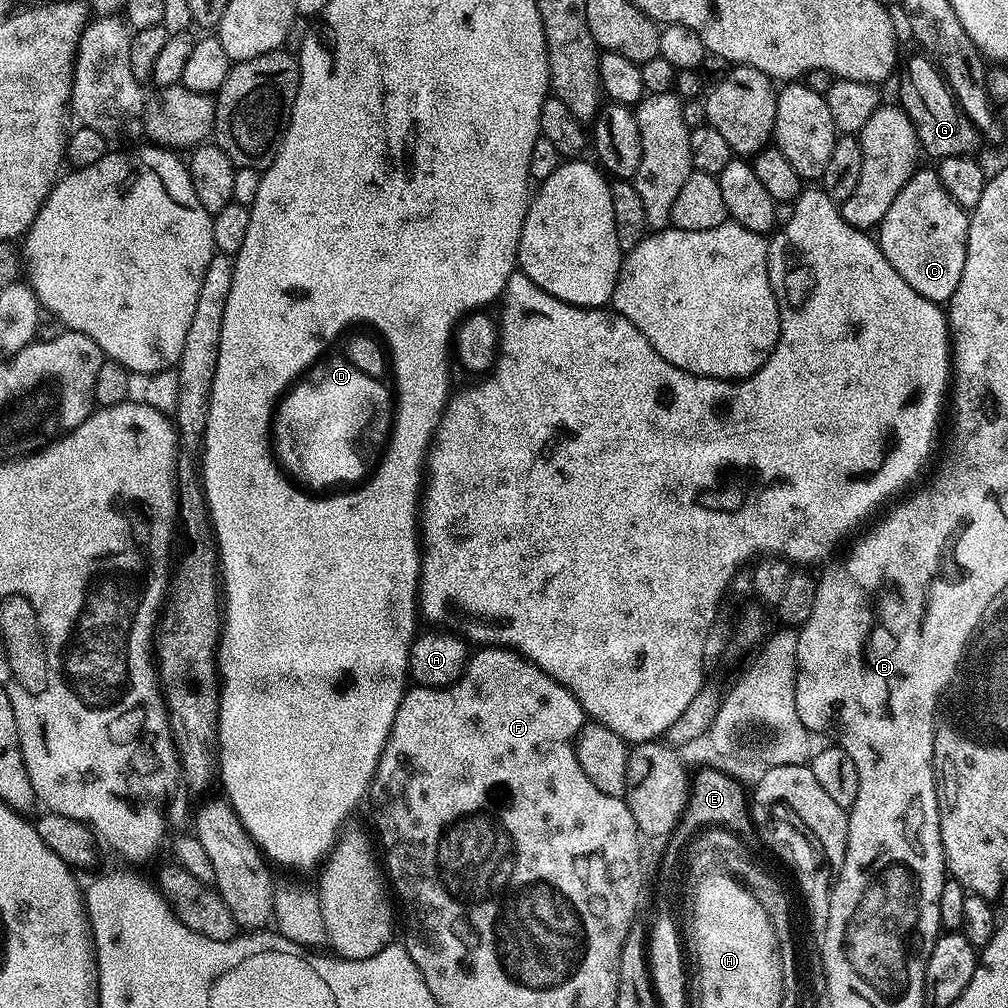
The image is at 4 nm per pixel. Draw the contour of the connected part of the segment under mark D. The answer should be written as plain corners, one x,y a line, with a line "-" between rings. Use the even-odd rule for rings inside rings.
352,316
352,320
344,320
328,340
324,340
324,348
296,372
296,376
288,376
288,386
276,404
268,404
268,424
264,424
264,452
268,452
268,460
272,460
272,468
276,468
276,476
296,492
296,496
304,496
304,500
312,500
312,504
328,504
328,500
344,500
344,496
356,496
356,492
364,492
364,488
372,488
372,480
380,476
380,468
384,468
384,460
388,460
388,452
392,452
392,440
396,440
396,424
400,424
400,376
396,376
396,352
392,352
392,340
388,340
388,332
376,324
376,320
368,320
368,316

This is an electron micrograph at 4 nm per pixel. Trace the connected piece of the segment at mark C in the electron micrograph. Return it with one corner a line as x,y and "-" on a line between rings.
917,170
904,186
901,192
894,198
890,210
886,211
878,225
878,243
882,254
886,254
886,262
902,274
902,278
922,298
932,300
943,305
954,294
958,282
962,278
962,266
966,266
966,250
968,249
968,218
969,213
942,186
938,174
934,170

